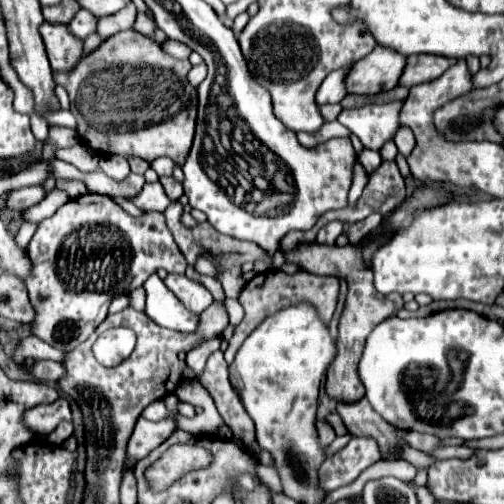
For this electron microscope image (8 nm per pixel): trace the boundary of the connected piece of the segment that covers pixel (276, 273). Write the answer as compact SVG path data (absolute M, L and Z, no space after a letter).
M269 270L269 272L257 274L253 280L249 280L249 282L245 284L245 288L243 288L243 292L241 292L241 296L239 296L239 302L241 302L241 306L245 308L245 318L243 318L243 322L235 328L233 338L229 340L229 348L225 350L225 360L231 364L233 358L235 358L235 354L237 354L237 350L239 350L239 346L243 344L243 340L245 340L267 316L275 314L277 310L281 310L281 308L285 308L285 306L291 306L291 304L297 304L297 302L307 300L307 302L315 304L315 308L319 310L321 318L323 318L325 322L329 322L331 316L333 316L333 312L335 312L337 294L339 294L339 280L333 278L333 276L325 278L325 276L315 276L315 274L309 274L309 272L303 272L303 270L299 270L299 272L295 272L295 274L285 274L285 272L281 272L281 270Z

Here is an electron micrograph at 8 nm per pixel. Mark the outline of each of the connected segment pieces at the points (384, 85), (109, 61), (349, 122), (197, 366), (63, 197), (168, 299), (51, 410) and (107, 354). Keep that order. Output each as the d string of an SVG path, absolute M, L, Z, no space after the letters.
M375 46L371 54L351 66L345 86L349 94L379 94L397 86L407 58L397 50Z
M125 30L81 58L71 72L55 74L55 82L69 92L79 136L95 152L131 154L147 162L167 156L181 166L191 150L197 120L197 90L187 82L189 70L189 60L177 60L153 38Z
M401 102L389 104L369 104L363 108L343 110L339 122L347 126L365 148L379 150L399 128L399 110Z
M207 340L201 346L197 346L197 348L193 348L193 350L187 352L187 366L195 372L195 376L203 374L203 368L207 364L209 354L215 352L215 350L219 350L219 342L221 340Z
M53 188L39 204L27 208L27 220L29 222L41 222L45 218L49 218L51 214L55 214L55 210L59 206L63 206L65 202L69 202L71 196L65 192L65 190L59 190L59 188Z
M151 274L145 284L143 284L145 292L147 292L147 306L145 306L145 314L157 322L163 328L169 330L179 330L179 332L187 332L187 334L195 334L199 330L199 314L191 314L191 310L187 310L171 290L167 290L167 286L163 284L163 280L157 274Z
M57 398L53 404L41 404L25 414L25 424L37 434L37 436L49 436L61 422L71 422L71 406L67 398Z
M111 328L95 342L95 358L103 366L121 364L135 348L135 332L131 328Z

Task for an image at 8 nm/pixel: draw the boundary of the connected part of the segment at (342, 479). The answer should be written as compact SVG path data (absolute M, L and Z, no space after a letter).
M353 436L343 450L335 452L321 464L321 486L329 492L345 484L351 484L363 470L373 466L379 458L381 454L375 440Z

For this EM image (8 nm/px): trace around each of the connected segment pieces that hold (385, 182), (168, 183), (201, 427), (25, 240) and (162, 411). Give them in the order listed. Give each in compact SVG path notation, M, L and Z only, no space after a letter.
M383 162L377 170L369 174L369 184L365 186L357 204L349 210L335 210L335 220L347 224L361 222L373 212L381 216L391 214L405 200L405 180L399 174L395 162Z
M163 176L163 178L159 178L159 180L161 180L163 188L165 188L165 194L167 194L171 200L179 200L179 198L181 198L181 194L183 194L181 182L177 182L177 180L171 178L171 176Z
M207 408L201 412L201 416L197 414L195 418L185 418L185 416L177 416L175 420L177 428L179 430L185 430L185 432L191 432L195 436L205 436L205 434L215 434L217 426L223 424L221 416L213 410L213 408Z
M35 224L23 226L23 228L19 230L19 234L15 236L15 242L19 242L19 248L21 248L21 250L27 250L27 244L29 244L29 240L31 240L33 232L35 232Z
M155 400L155 402L151 402L151 406L147 406L147 408L143 410L143 414L141 414L141 416L143 416L143 418L147 418L147 420L153 420L153 422L163 420L163 418L167 416L165 402L163 402L163 400Z

